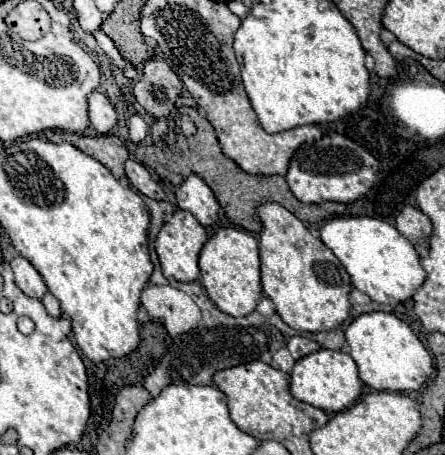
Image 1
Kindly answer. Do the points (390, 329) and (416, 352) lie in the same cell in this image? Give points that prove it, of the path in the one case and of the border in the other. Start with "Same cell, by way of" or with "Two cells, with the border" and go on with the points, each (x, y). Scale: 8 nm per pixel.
Same cell, by way of (403, 352)

